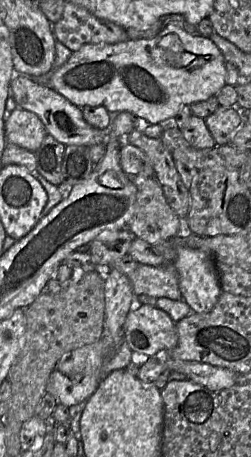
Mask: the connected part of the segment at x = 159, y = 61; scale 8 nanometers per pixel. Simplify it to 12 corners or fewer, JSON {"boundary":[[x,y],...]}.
{"boundary":[[208,37],[85,44],[49,86],[78,107],[174,118],[226,85]]}

